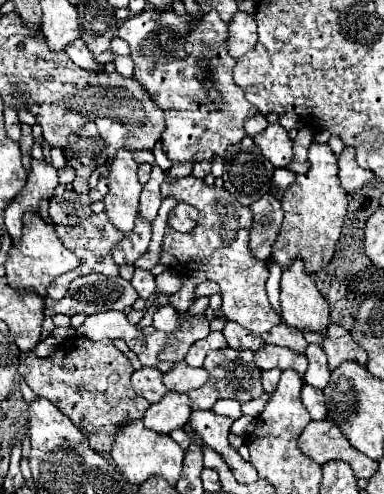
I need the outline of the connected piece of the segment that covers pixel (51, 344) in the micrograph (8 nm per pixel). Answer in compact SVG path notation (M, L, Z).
M48 336L48 338L44 338L44 340L42 340L34 350L36 350L36 354L38 354L38 356L51 356L54 354L57 346L57 340L52 338L52 336Z

